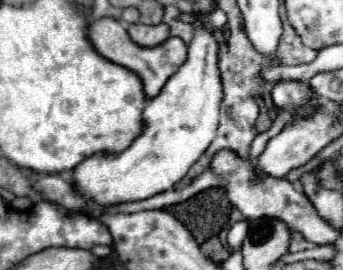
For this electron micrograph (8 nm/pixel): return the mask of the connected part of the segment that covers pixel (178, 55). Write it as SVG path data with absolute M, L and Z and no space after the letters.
M98 19L98 21L90 21L90 41L96 47L96 51L110 59L112 63L118 63L130 71L134 71L142 83L144 83L144 91L146 97L154 97L158 95L158 91L162 91L164 83L178 71L178 67L186 61L186 43L180 37L168 37L166 43L160 43L158 47L138 47L138 43L134 43L128 33L126 33L126 25L122 21L116 19Z

